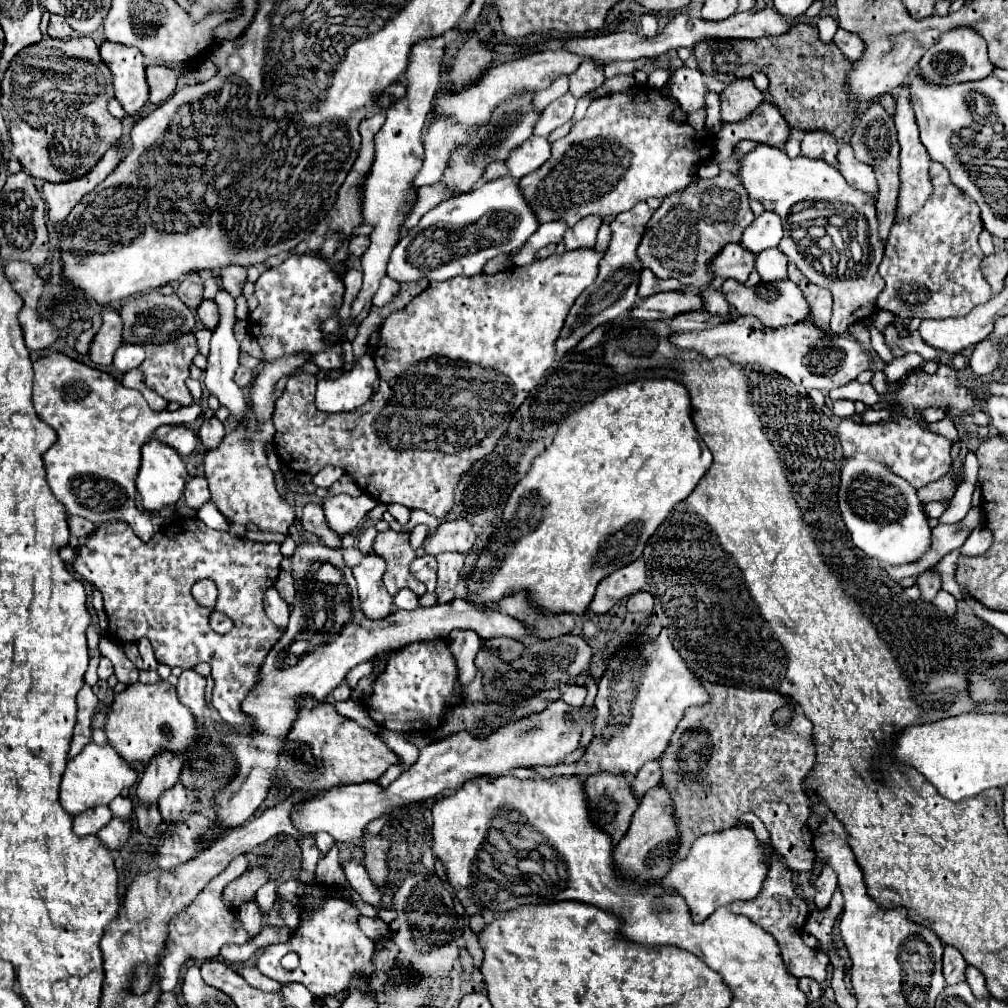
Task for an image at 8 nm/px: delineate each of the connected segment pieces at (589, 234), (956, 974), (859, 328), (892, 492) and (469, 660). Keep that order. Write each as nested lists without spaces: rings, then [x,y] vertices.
[[[583,217],[583,221],[579,221],[579,225],[569,227],[565,231],[565,239],[563,239],[565,249],[573,251],[573,249],[581,249],[581,247],[593,247],[601,221],[603,221],[601,217]]]
[[[947,945],[945,953],[943,953],[943,977],[947,985],[955,985],[965,981],[965,959],[961,955],[961,951],[957,947]]]
[[[855,323],[851,329],[849,329],[849,333],[875,357],[875,359],[879,359],[879,355],[873,351],[873,347],[871,347],[871,339],[869,339],[869,331],[863,327],[863,323]]]
[[[867,457],[845,461],[839,485],[843,521],[853,543],[869,557],[875,557],[883,567],[915,563],[931,549],[931,527],[919,503],[913,485],[893,475],[889,469],[883,469],[877,461],[867,461]]]
[[[455,629],[449,633],[449,647],[459,667],[459,693],[461,701],[465,699],[465,687],[475,679],[477,669],[473,665],[473,659],[477,651],[481,649],[481,639],[475,631],[461,631]]]

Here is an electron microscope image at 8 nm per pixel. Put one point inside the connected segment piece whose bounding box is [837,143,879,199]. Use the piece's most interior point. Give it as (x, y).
(861, 176)

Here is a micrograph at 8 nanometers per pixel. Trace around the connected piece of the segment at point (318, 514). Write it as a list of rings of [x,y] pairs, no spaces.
[[[305,505],[301,515],[301,525],[305,531],[321,537],[327,547],[341,547],[341,537],[337,537],[337,533],[331,533],[331,529],[327,529],[321,505]]]

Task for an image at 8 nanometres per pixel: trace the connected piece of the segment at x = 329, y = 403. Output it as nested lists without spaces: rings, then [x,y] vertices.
[[[363,355],[359,365],[341,375],[339,379],[319,379],[315,405],[327,413],[355,411],[365,405],[373,395],[377,369],[371,355]]]

